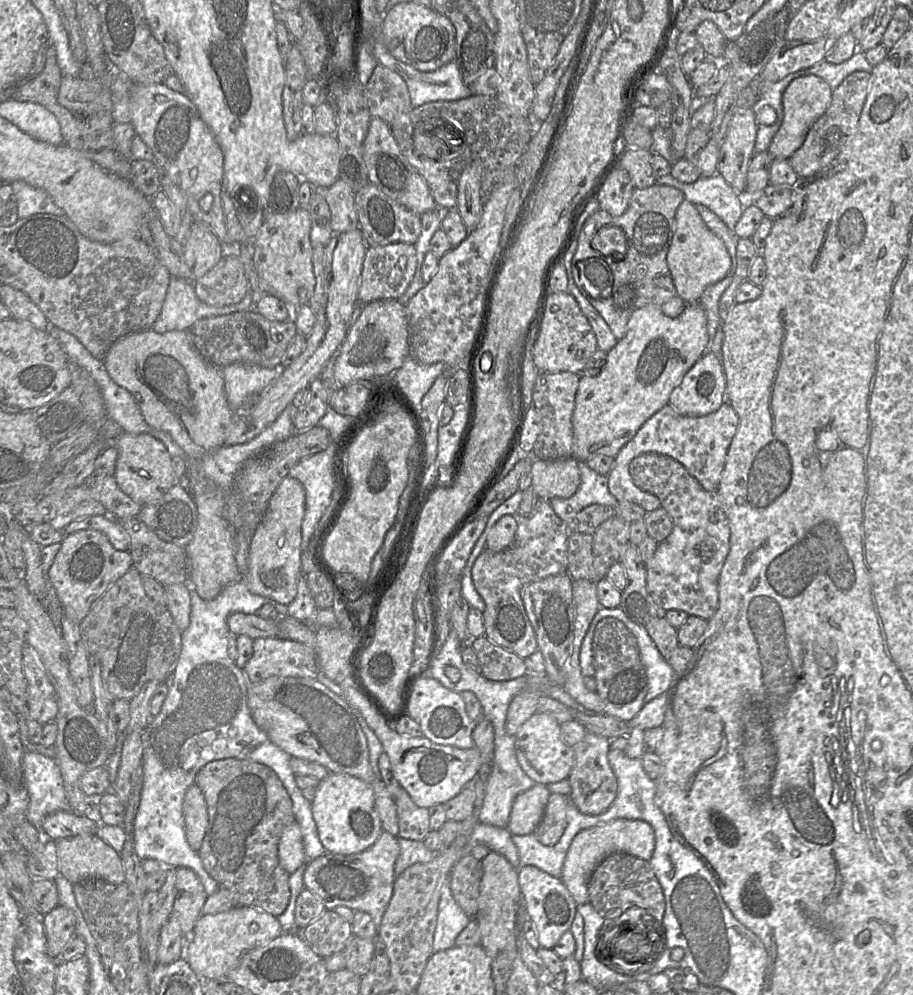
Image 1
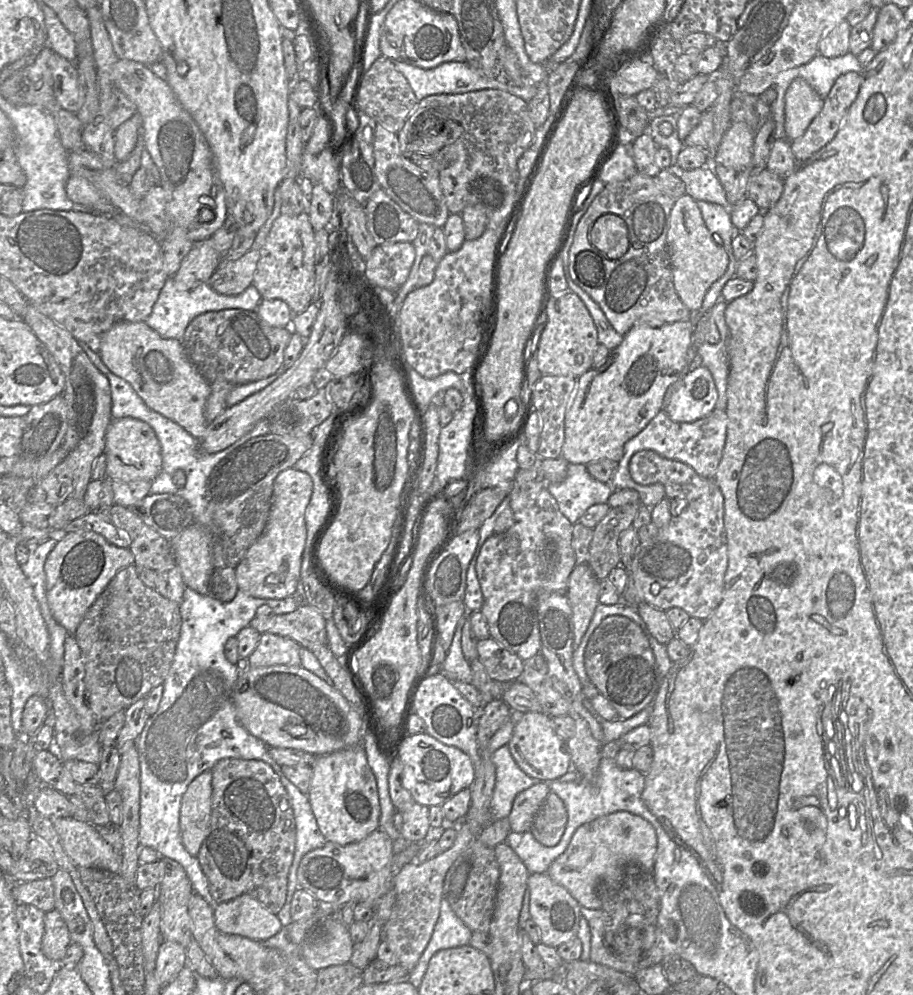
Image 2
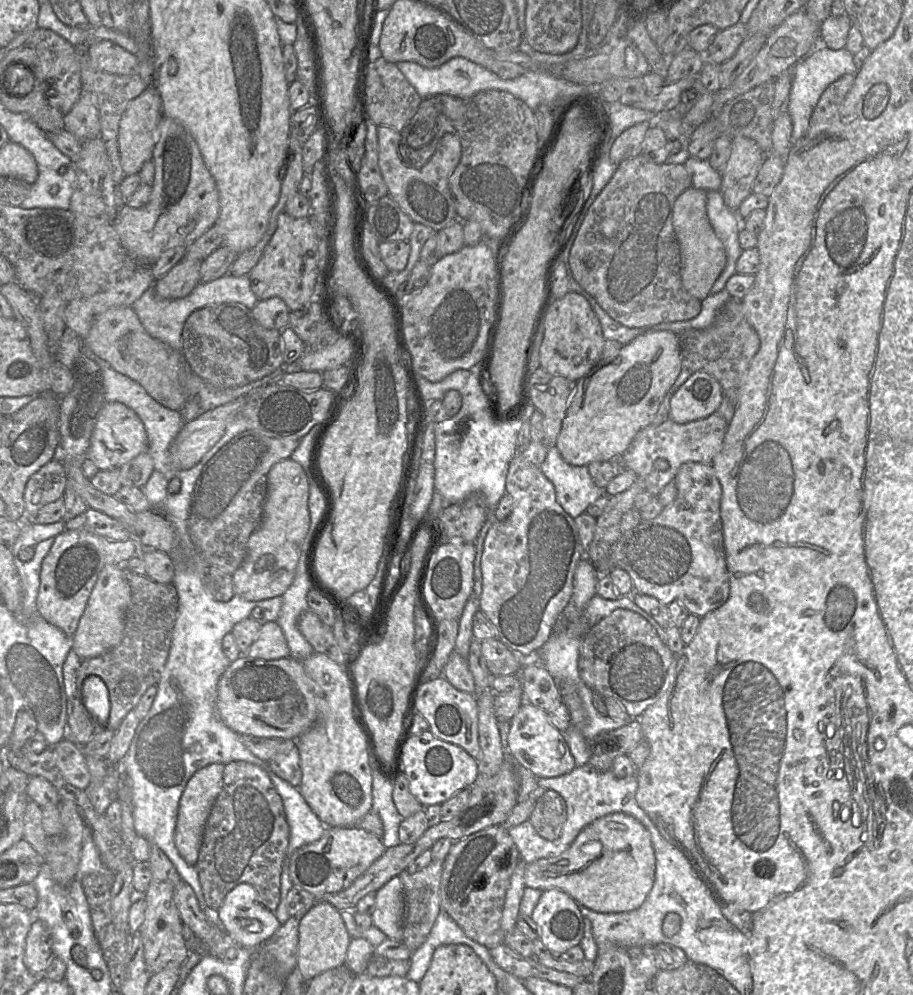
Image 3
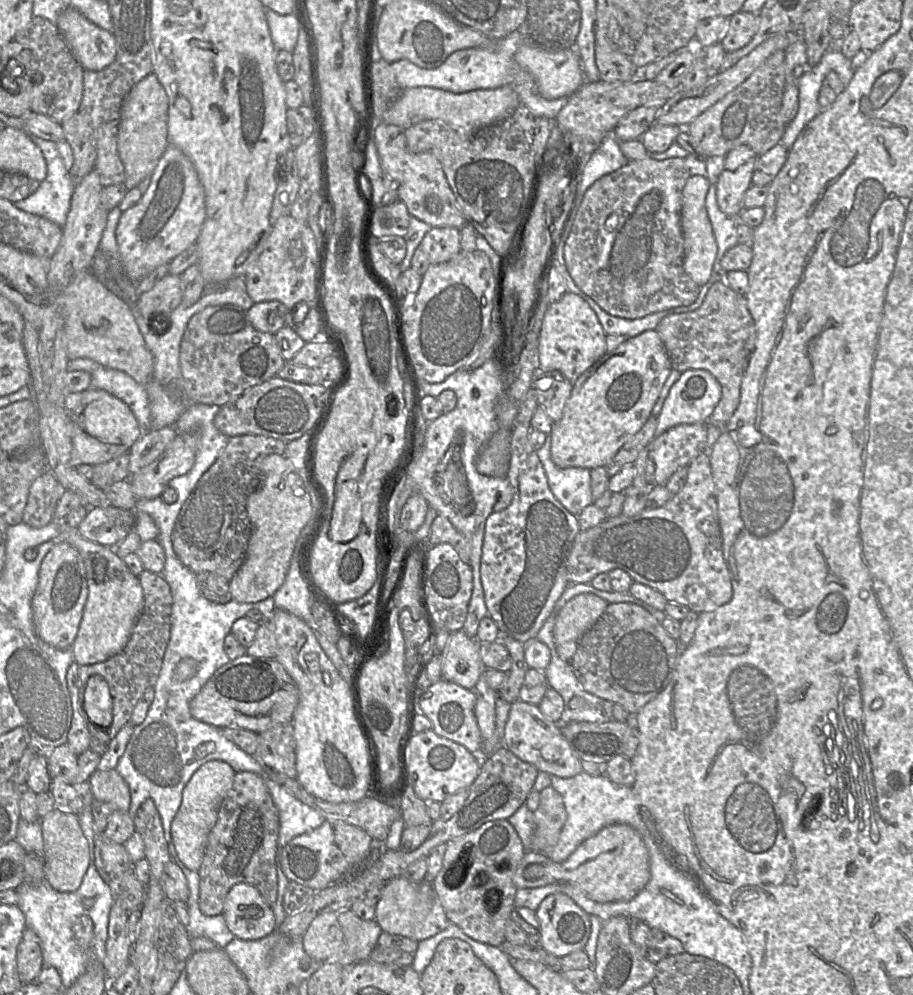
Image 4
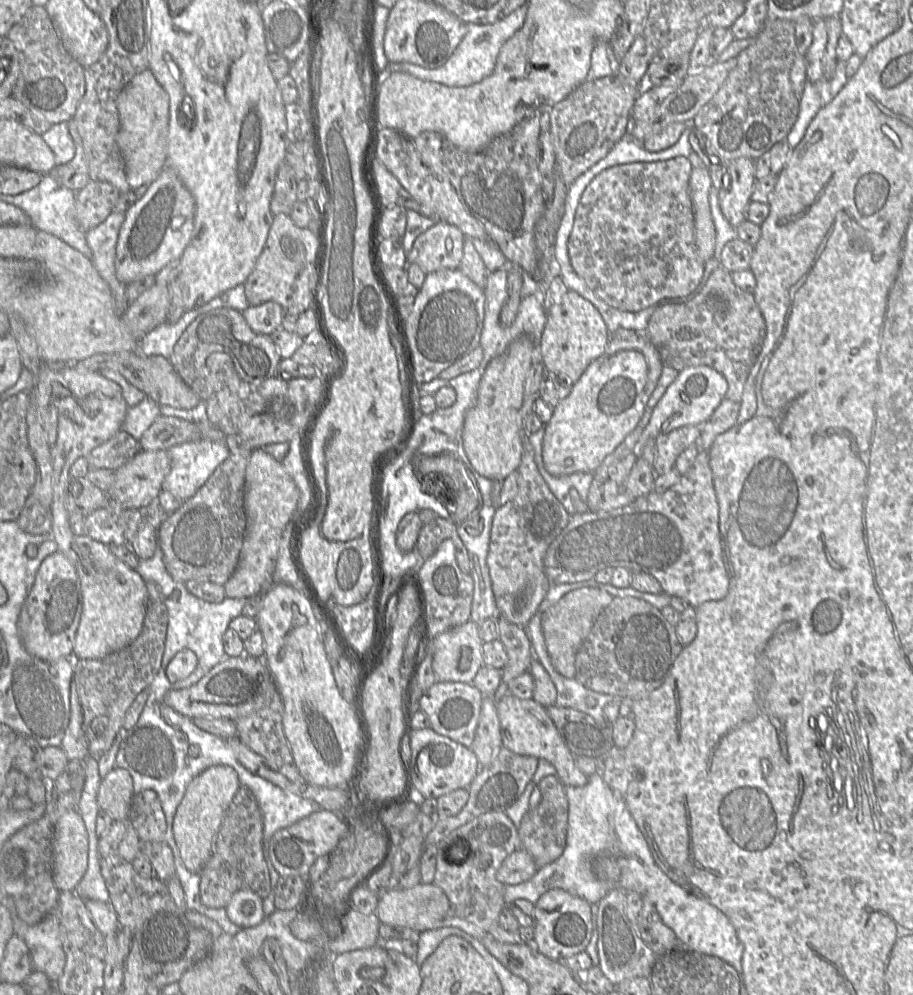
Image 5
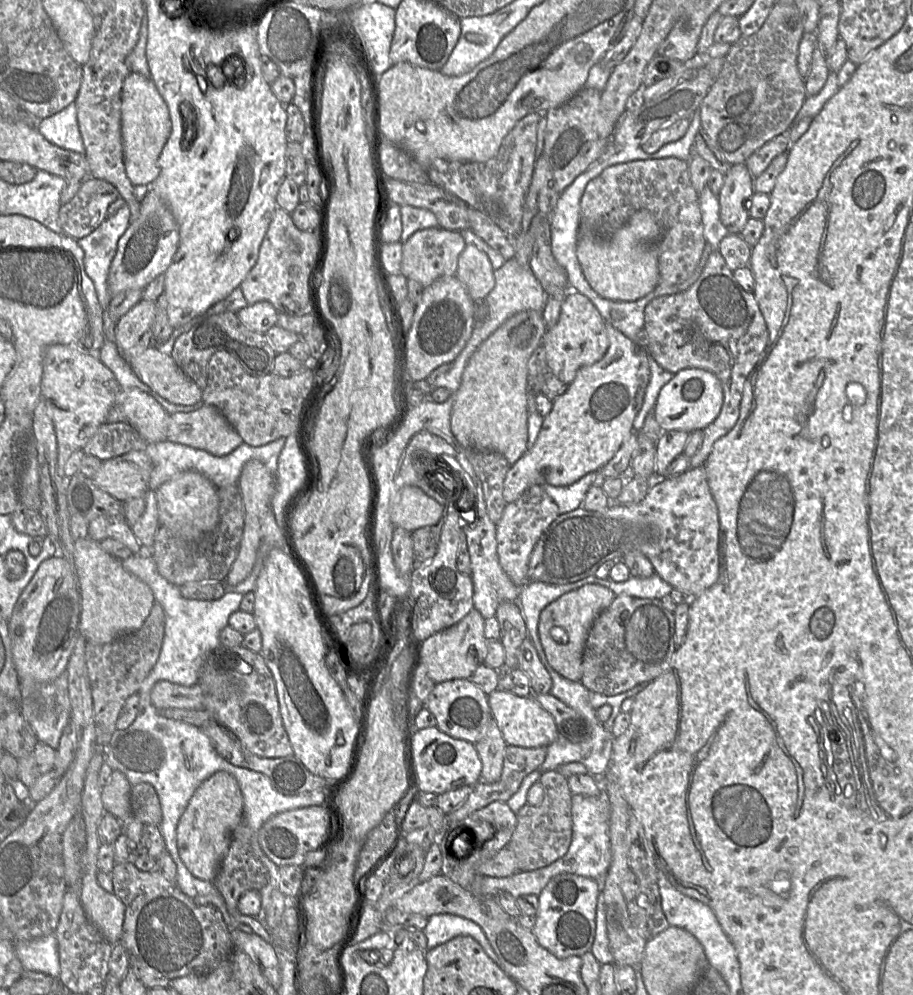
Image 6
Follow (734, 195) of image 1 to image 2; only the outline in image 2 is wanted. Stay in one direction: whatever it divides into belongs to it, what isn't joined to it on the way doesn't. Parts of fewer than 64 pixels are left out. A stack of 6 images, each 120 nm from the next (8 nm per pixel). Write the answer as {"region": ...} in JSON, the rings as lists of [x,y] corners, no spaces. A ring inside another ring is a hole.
{"region":[[[674,164],[666,169],[684,182],[685,194],[695,201],[705,201],[731,208],[725,191],[711,166],[705,165],[693,170],[683,170]]]}

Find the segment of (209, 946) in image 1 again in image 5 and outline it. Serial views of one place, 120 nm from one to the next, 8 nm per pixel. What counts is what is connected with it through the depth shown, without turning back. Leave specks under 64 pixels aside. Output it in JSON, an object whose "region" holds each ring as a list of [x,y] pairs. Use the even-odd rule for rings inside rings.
{"region":[[[239,890],[226,907],[229,919],[241,928],[254,927],[266,918],[263,899],[252,890]]]}

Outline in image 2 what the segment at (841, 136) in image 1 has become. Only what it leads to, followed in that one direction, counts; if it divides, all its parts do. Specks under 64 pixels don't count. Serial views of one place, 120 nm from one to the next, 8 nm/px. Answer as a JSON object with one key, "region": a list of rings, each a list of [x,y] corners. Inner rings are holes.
{"region":[[[847,72],[837,78],[821,111],[804,134],[790,142],[796,161],[810,158],[835,137],[859,93],[860,85],[861,73]]]}

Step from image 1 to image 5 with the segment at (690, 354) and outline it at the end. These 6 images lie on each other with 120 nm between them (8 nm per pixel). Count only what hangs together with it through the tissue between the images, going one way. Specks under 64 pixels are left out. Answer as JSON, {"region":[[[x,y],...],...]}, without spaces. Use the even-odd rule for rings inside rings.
{"region":[[[645,334],[638,335],[636,340],[621,340],[610,335],[605,352],[589,364],[572,386],[569,395],[553,408],[552,417],[544,426],[542,459],[546,470],[553,476],[576,472],[593,473],[605,457],[638,425],[657,385],[662,367],[657,350]]]}

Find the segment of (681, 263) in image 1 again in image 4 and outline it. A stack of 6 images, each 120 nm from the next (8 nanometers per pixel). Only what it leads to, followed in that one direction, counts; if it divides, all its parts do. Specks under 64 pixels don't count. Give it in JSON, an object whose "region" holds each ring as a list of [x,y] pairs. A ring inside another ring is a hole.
{"region":[[[691,175],[682,190],[681,228],[684,238],[685,272],[700,287],[705,285],[712,273],[717,255],[717,242],[705,206],[705,199],[711,182],[705,176]]]}

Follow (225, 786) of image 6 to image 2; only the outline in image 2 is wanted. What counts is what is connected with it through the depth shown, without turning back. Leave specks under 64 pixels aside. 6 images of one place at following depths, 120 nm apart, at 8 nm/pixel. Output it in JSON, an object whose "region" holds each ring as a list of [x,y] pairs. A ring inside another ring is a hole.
{"region":[[[206,770],[187,787],[180,806],[180,831],[187,852],[197,857],[207,835],[212,808],[212,772]]]}

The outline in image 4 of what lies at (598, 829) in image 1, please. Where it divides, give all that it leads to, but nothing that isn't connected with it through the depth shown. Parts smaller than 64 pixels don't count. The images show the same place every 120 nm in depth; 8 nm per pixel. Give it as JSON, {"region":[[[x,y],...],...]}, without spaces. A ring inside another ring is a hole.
{"region":[[[619,823],[608,825],[586,839],[561,863],[552,861],[545,854],[526,851],[512,878],[517,888],[542,887],[558,882],[569,883],[579,888],[589,899],[600,903],[630,901],[645,887],[649,879],[649,854],[641,835],[631,826]]]}

